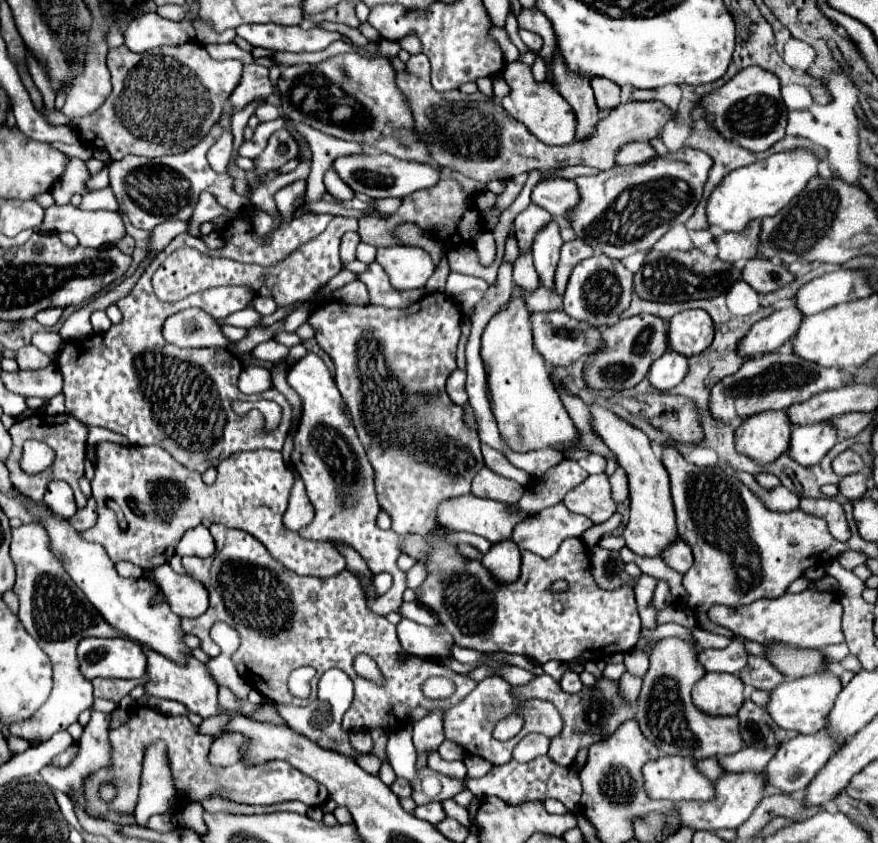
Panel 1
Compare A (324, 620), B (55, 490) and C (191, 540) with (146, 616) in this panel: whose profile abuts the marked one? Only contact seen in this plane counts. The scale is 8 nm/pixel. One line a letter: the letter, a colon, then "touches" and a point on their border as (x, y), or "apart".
A: touches (181, 626)
B: touches (53, 512)
C: apart

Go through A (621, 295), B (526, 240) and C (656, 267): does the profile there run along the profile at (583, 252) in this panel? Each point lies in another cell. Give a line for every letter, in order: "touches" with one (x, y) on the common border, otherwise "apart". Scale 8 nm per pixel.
A: touches (572, 271)
B: apart
C: apart

